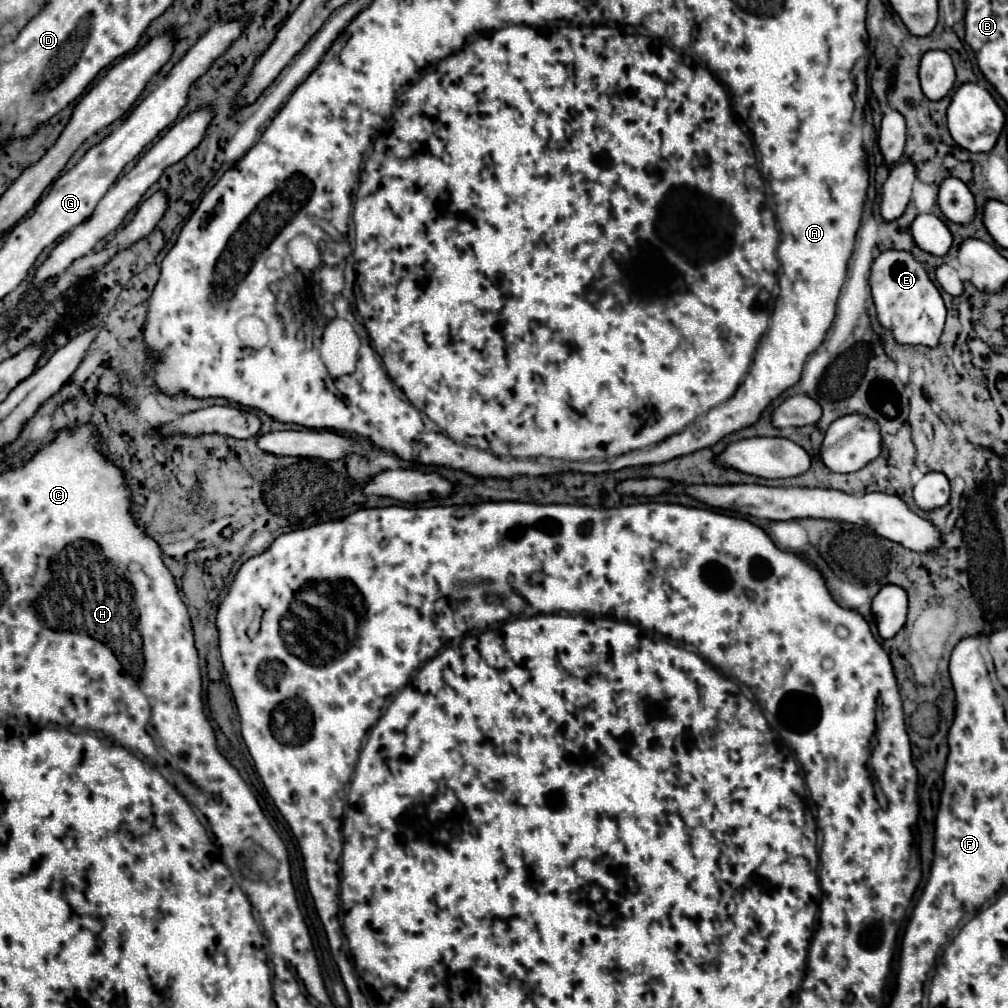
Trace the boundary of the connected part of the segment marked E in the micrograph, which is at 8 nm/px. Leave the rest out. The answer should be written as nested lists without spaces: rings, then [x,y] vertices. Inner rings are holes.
[[[886,250],[872,264],[870,286],[878,310],[878,320],[884,328],[892,330],[896,342],[926,344],[930,348],[938,346],[938,338],[946,320],[946,306],[940,290],[936,290],[936,286],[932,284],[924,262],[920,262],[912,252],[906,250]],[[922,308],[928,308],[930,312],[924,312]]]

